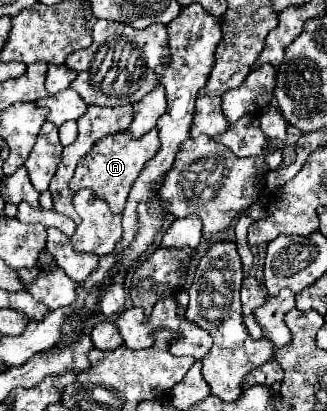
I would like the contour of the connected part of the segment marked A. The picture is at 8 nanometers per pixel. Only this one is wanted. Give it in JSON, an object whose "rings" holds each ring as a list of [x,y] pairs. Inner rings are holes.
{"rings":[[[157,128],[149,130],[145,136],[141,138],[133,138],[129,134],[129,130],[123,132],[115,132],[113,136],[105,136],[103,140],[99,140],[95,144],[93,150],[89,150],[89,156],[85,156],[83,160],[79,160],[75,174],[71,178],[71,190],[77,192],[81,188],[91,188],[95,196],[99,196],[101,200],[105,200],[111,210],[115,214],[121,214],[129,196],[131,186],[135,184],[139,172],[145,168],[145,164],[159,152],[159,136],[157,136]]]}

